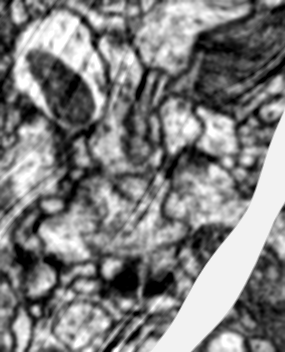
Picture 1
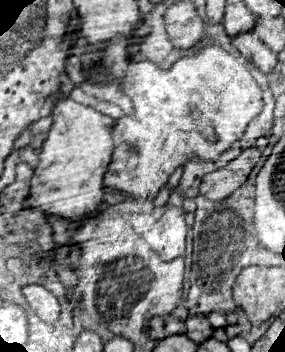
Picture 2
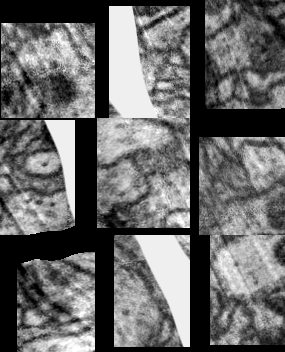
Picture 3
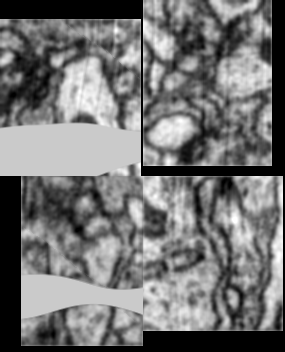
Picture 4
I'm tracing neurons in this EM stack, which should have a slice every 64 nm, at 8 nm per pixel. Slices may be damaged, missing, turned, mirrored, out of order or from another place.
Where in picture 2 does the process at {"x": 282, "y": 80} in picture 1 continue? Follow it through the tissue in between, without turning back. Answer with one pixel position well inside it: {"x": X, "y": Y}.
{"x": 177, "y": 350}

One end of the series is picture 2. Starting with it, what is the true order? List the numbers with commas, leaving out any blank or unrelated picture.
2, 4, 3, 1

